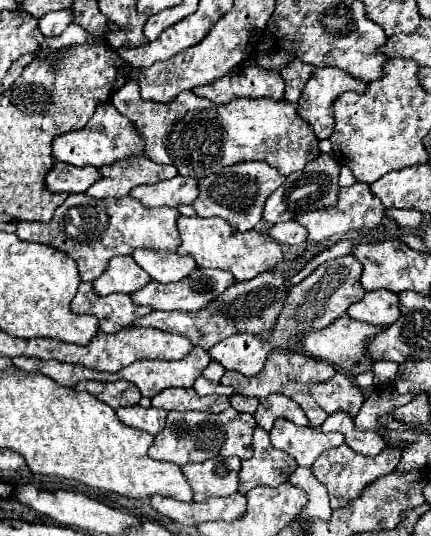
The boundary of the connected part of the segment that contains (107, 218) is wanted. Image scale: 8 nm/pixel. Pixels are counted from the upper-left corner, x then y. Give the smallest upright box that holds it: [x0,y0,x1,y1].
[17,194,181,282]

